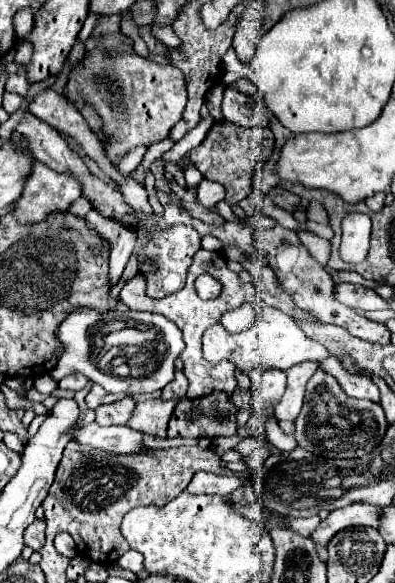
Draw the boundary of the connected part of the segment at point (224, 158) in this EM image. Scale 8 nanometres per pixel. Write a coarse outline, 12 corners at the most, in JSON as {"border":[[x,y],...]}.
{"border":[[215,121],[177,167],[195,165],[225,187],[225,203],[251,193],[255,165],[273,151],[269,127]]}

